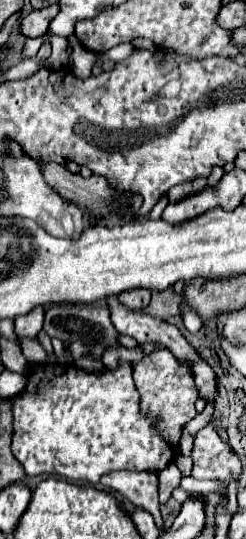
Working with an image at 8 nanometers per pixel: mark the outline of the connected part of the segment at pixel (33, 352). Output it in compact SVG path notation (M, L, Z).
M20 338L20 348L29 363L44 364L47 353L37 339Z

